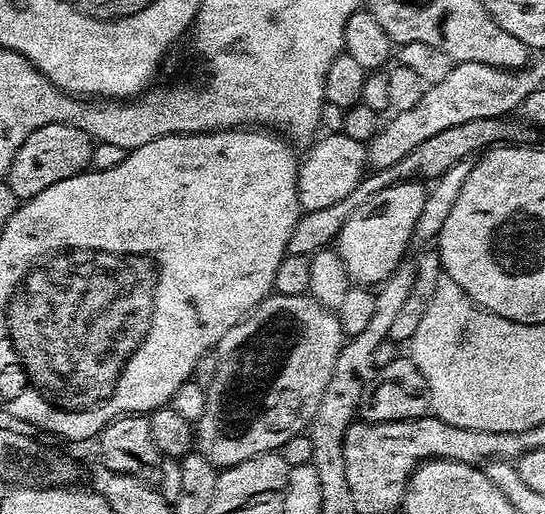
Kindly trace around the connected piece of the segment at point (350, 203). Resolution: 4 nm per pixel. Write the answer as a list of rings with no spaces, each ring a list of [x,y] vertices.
[[[507,116],[468,120],[468,124],[456,124],[456,128],[444,128],[444,132],[436,132],[436,136],[432,136],[429,140],[424,140],[424,144],[412,148],[412,152],[408,152],[408,156],[396,160],[396,164],[383,170],[367,173],[360,180],[360,184],[356,184],[356,188],[352,188],[352,192],[348,192],[348,196],[344,196],[344,200],[336,200],[336,204],[328,204],[328,208],[305,211],[299,217],[296,228],[293,229],[293,234],[289,238],[287,253],[309,256],[315,254],[317,250],[327,249],[337,239],[346,221],[372,196],[376,196],[376,192],[384,192],[384,188],[394,186],[397,182],[439,178],[444,172],[448,172],[448,168],[452,168],[452,164],[456,164],[460,160],[473,159],[499,144],[521,143],[523,141],[522,129],[524,129],[523,123],[517,117]]]

